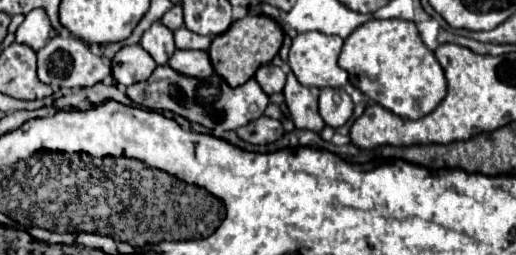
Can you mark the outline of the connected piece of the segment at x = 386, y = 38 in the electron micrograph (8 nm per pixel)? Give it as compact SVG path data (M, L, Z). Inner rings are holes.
M368 20L344 40L338 64L348 72L352 86L400 118L428 116L448 90L434 52L426 48L416 24L408 20Z

